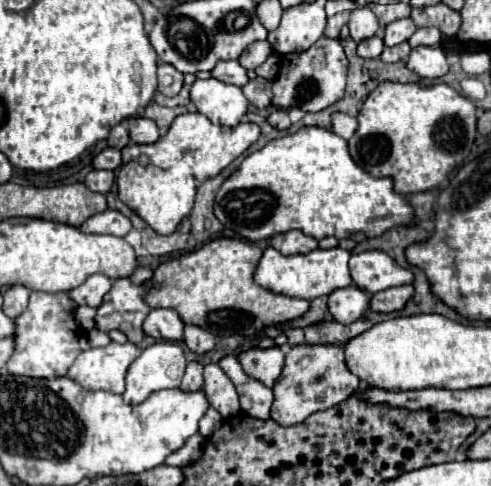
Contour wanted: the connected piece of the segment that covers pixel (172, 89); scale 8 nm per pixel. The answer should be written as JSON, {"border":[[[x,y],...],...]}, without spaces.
{"border":[[[160,65],[158,67],[158,91],[166,97],[174,97],[180,93],[184,83],[184,75],[178,73],[172,65]]]}

